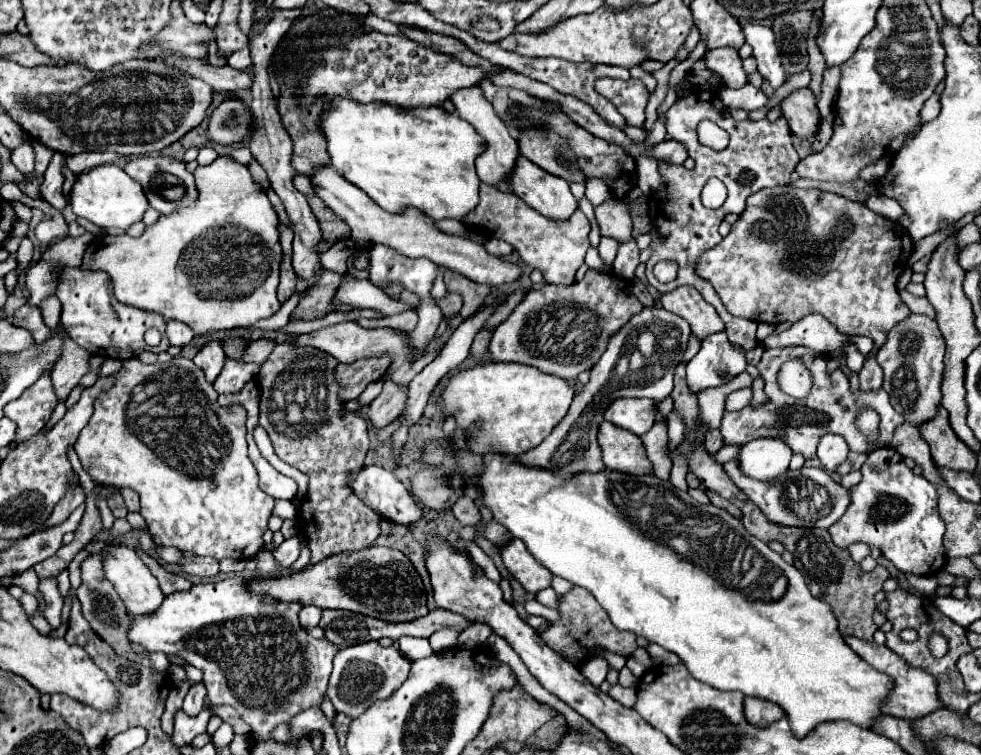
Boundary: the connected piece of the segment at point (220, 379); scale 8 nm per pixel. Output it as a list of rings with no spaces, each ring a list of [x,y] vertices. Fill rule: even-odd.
[[[226,359],[224,369],[220,371],[220,375],[216,377],[216,381],[212,385],[214,385],[214,389],[218,393],[234,393],[240,387],[244,387],[244,383],[248,379],[256,377],[258,369],[260,367],[256,363],[244,363],[244,361],[236,361],[236,359]]]

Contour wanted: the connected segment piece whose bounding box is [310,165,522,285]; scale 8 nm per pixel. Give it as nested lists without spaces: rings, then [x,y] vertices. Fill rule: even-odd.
[[[330,165],[316,167],[314,173],[310,175],[310,183],[312,183],[314,195],[320,197],[350,227],[352,239],[358,243],[364,243],[364,245],[382,243],[412,259],[426,257],[450,271],[456,271],[476,283],[486,283],[486,285],[510,283],[510,281],[518,279],[522,273],[522,269],[518,265],[502,261],[500,257],[488,253],[482,245],[478,245],[470,239],[462,239],[458,235],[448,235],[448,233],[440,231],[434,225],[434,221],[428,215],[424,215],[422,211],[418,211],[416,207],[406,207],[400,213],[384,211],[364,191],[360,191],[360,187],[356,187],[348,179],[340,177]]]

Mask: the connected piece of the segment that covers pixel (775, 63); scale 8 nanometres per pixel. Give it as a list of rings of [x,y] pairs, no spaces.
[[[740,23],[746,43],[754,49],[754,59],[758,61],[758,73],[778,89],[786,81],[782,63],[778,61],[778,51],[774,45],[774,33],[770,27],[756,23]]]

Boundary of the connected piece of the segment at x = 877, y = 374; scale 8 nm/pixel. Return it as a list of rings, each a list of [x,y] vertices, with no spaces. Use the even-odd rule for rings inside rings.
[[[866,359],[858,377],[862,391],[876,391],[882,387],[882,369],[876,363],[876,359]]]

